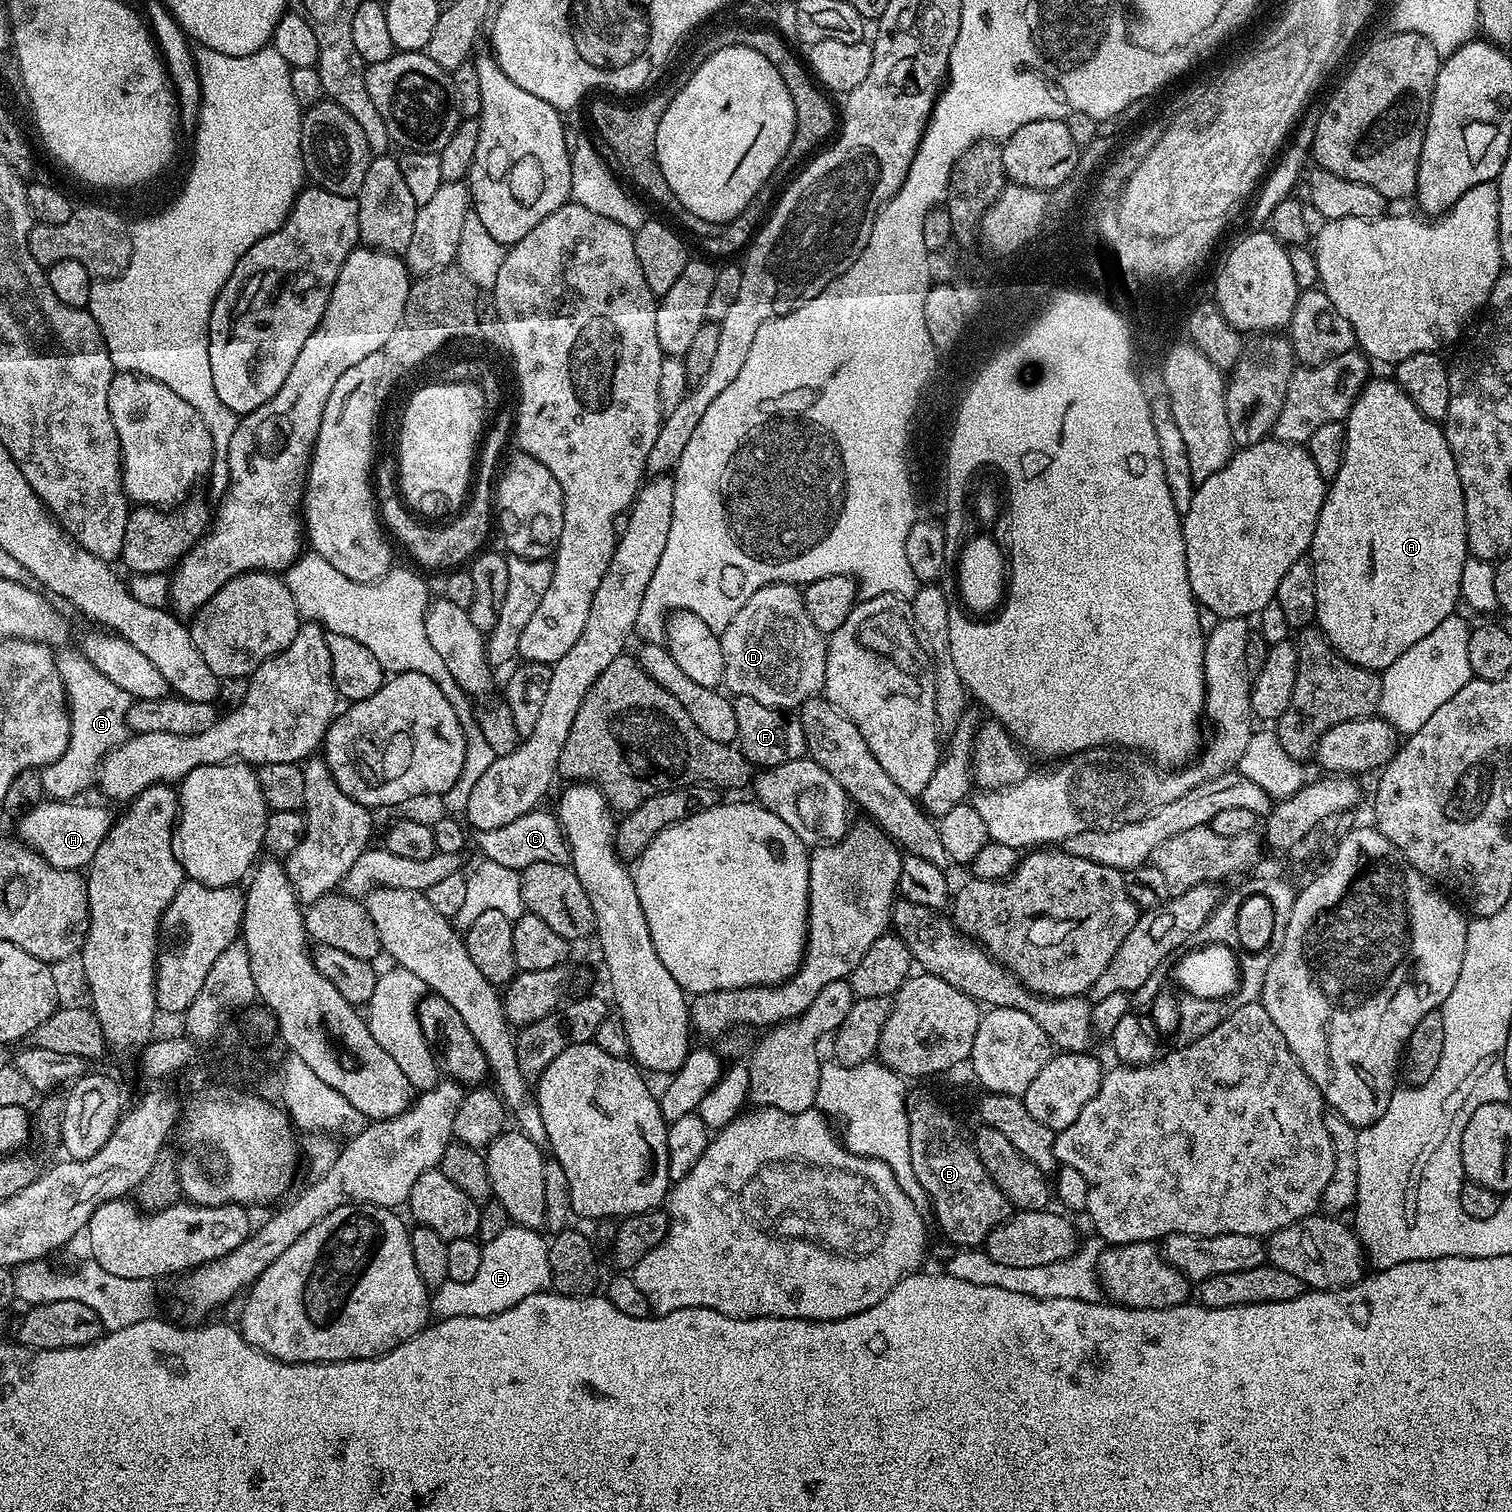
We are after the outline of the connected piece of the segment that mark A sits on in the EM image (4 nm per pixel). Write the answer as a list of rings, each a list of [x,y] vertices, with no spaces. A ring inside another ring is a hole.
[[[1369,379],[1364,389],[1358,394],[1348,411],[1344,425],[1344,457],[1338,474],[1327,485],[1324,505],[1318,518],[1318,526],[1314,530],[1314,538],[1310,549],[1310,559],[1314,566],[1316,579],[1316,618],[1325,638],[1332,643],[1340,655],[1345,656],[1351,664],[1360,668],[1383,670],[1389,668],[1394,658],[1406,654],[1414,642],[1422,642],[1438,622],[1457,611],[1456,603],[1461,603],[1460,583],[1462,582],[1462,568],[1466,564],[1470,553],[1466,538],[1466,506],[1462,494],[1462,482],[1458,478],[1456,459],[1444,437],[1444,429],[1435,420],[1428,420],[1414,406],[1414,402],[1400,389],[1395,379]]]

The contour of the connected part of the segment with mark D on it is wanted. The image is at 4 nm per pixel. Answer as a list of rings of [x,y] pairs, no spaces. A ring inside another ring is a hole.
[[[795,584],[762,586],[719,633],[724,683],[733,697],[749,696],[762,706],[796,710],[824,690],[828,642],[810,622],[803,591]]]

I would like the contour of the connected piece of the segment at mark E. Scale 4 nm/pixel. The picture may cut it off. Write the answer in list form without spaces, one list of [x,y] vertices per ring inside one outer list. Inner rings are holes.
[[[507,1226],[489,1244],[482,1247],[482,1262],[478,1274],[470,1282],[448,1279],[430,1296],[430,1312],[436,1320],[449,1320],[463,1316],[497,1316],[539,1292],[552,1288],[550,1258],[547,1239],[540,1237],[535,1228]]]

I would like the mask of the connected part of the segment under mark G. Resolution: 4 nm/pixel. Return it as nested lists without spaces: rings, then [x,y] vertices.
[[[77,659],[76,672],[67,673],[64,689],[68,695],[70,714],[70,742],[66,754],[42,770],[42,786],[49,800],[75,801],[88,787],[93,787],[100,771],[100,764],[116,748],[119,748],[130,735],[128,711],[133,698],[114,686],[106,674],[102,674],[89,660]]]

